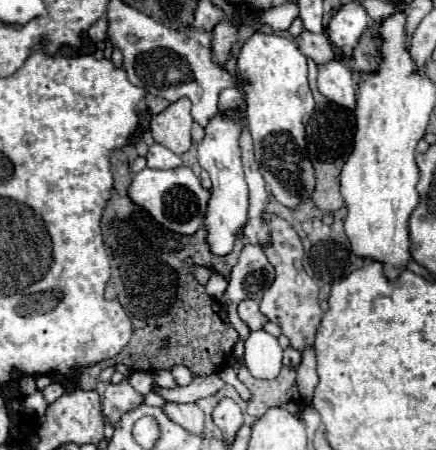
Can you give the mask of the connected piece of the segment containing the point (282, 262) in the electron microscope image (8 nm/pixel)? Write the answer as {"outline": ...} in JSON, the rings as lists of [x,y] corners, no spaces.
{"outline":[[[267,213],[265,219],[269,221],[271,241],[273,241],[269,247],[265,247],[265,255],[267,255],[269,263],[275,267],[275,281],[261,299],[261,313],[271,323],[277,323],[281,327],[281,331],[289,337],[293,349],[301,351],[303,347],[313,345],[317,327],[321,323],[323,313],[319,309],[319,301],[317,301],[319,289],[309,287],[315,283],[307,283],[307,281],[311,281],[311,277],[303,269],[303,245],[301,245],[301,239],[297,237],[297,233],[293,231],[293,227],[287,221],[283,221],[271,213]]]}

